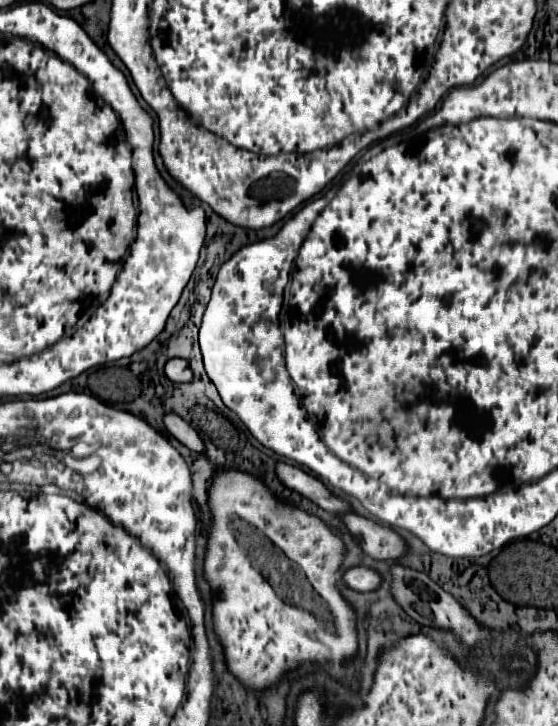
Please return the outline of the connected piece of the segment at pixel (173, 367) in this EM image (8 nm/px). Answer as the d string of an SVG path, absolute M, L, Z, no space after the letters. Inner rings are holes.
M185 359L167 361L165 375L175 383L191 383L193 381L193 371L189 367L189 361L185 361Z

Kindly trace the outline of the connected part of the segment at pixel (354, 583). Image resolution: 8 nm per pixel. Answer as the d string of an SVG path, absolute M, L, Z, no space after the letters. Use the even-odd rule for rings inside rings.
M361 565L361 567L353 567L353 569L349 569L349 571L345 571L345 583L351 587L351 589L355 589L355 591L375 591L375 589L379 589L379 585L381 585L381 575L375 571L375 569L371 569L371 567L365 567L365 565Z

